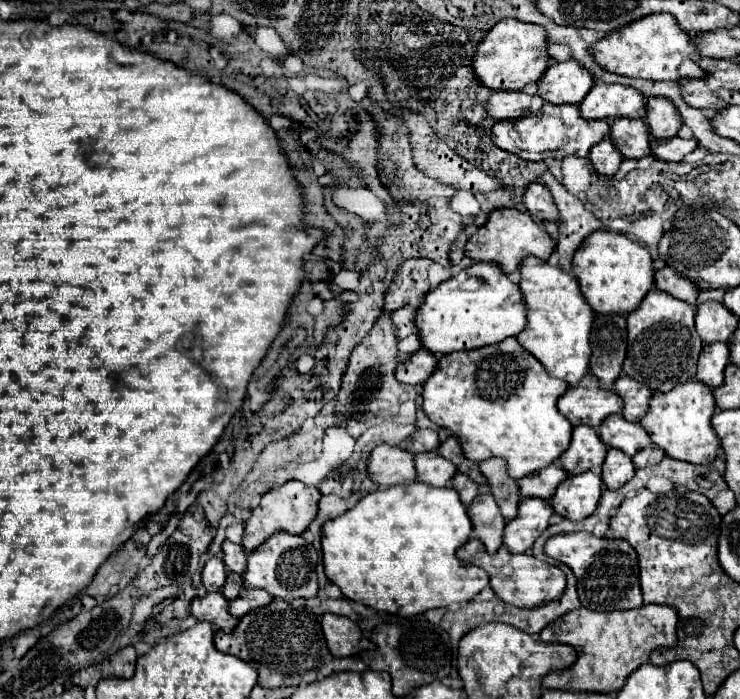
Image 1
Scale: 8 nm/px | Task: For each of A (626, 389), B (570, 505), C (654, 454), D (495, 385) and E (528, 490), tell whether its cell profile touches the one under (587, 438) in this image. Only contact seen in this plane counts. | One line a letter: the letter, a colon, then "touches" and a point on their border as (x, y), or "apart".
A: apart
B: touches (584, 472)
C: apart
D: touches (569, 443)
E: touches (563, 467)

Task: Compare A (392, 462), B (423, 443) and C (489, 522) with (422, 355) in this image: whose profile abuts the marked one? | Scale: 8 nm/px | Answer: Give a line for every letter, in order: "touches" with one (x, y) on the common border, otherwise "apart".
A: apart
B: apart
C: apart

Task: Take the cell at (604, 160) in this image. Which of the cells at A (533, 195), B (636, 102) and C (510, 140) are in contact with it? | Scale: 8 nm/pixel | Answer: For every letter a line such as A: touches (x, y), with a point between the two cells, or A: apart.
A: apart
B: apart
C: touches (596, 144)

